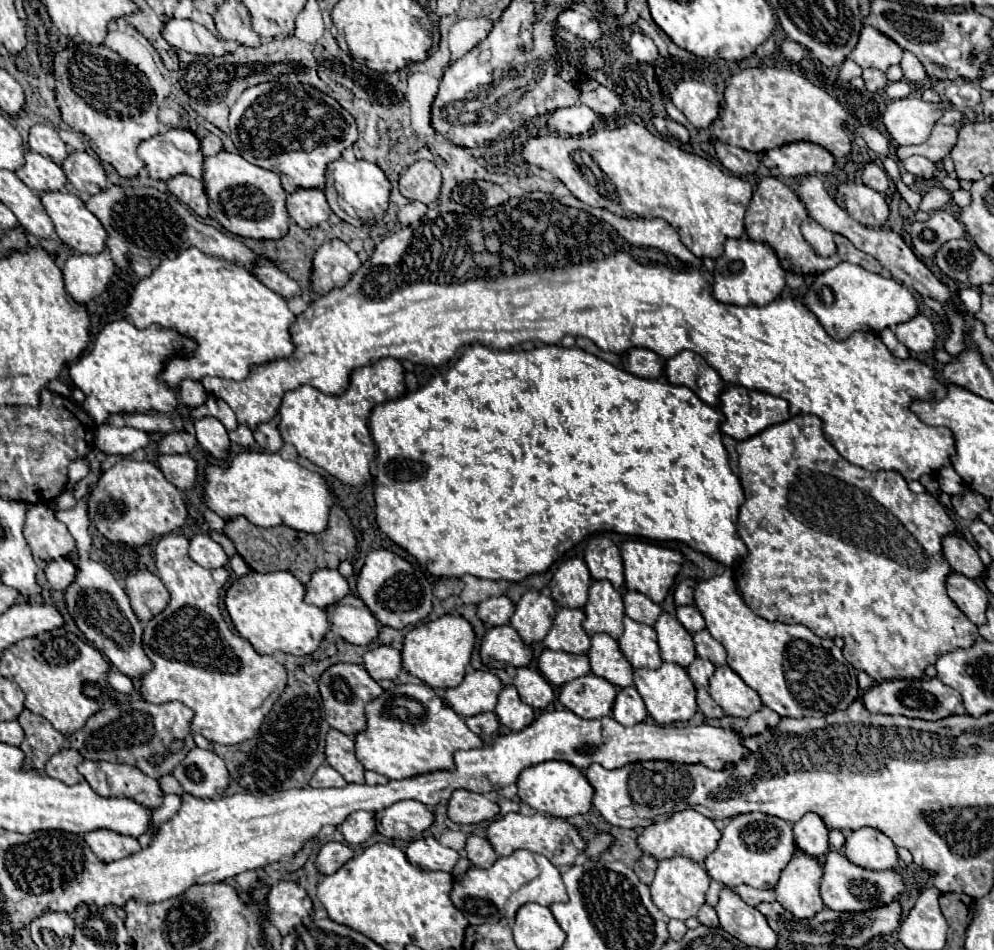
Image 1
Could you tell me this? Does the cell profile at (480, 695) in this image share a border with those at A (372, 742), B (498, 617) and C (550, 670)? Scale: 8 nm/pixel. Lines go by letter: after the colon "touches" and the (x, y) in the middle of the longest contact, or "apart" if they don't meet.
A: touches (451, 707)
B: apart
C: apart

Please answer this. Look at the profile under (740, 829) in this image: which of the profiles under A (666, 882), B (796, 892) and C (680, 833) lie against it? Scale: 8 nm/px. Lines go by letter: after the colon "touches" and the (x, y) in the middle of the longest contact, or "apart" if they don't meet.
A: touches (708, 872)
B: touches (784, 868)
C: touches (717, 844)

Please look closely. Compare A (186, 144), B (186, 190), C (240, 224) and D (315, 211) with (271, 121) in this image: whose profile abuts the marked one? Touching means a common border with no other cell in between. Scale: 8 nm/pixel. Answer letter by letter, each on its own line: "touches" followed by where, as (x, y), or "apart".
A: apart
B: apart
C: touches (256, 165)
D: touches (312, 187)

